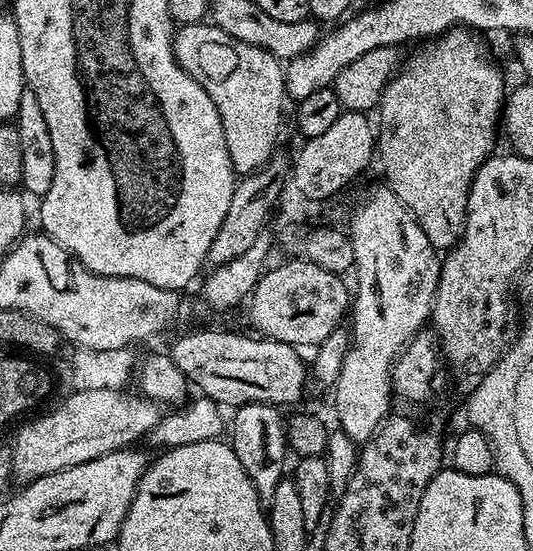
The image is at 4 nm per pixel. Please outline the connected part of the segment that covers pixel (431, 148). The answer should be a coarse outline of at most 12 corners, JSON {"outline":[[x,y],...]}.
{"outline":[[454,26],[383,88],[375,150],[438,252],[465,231],[507,85]]}

